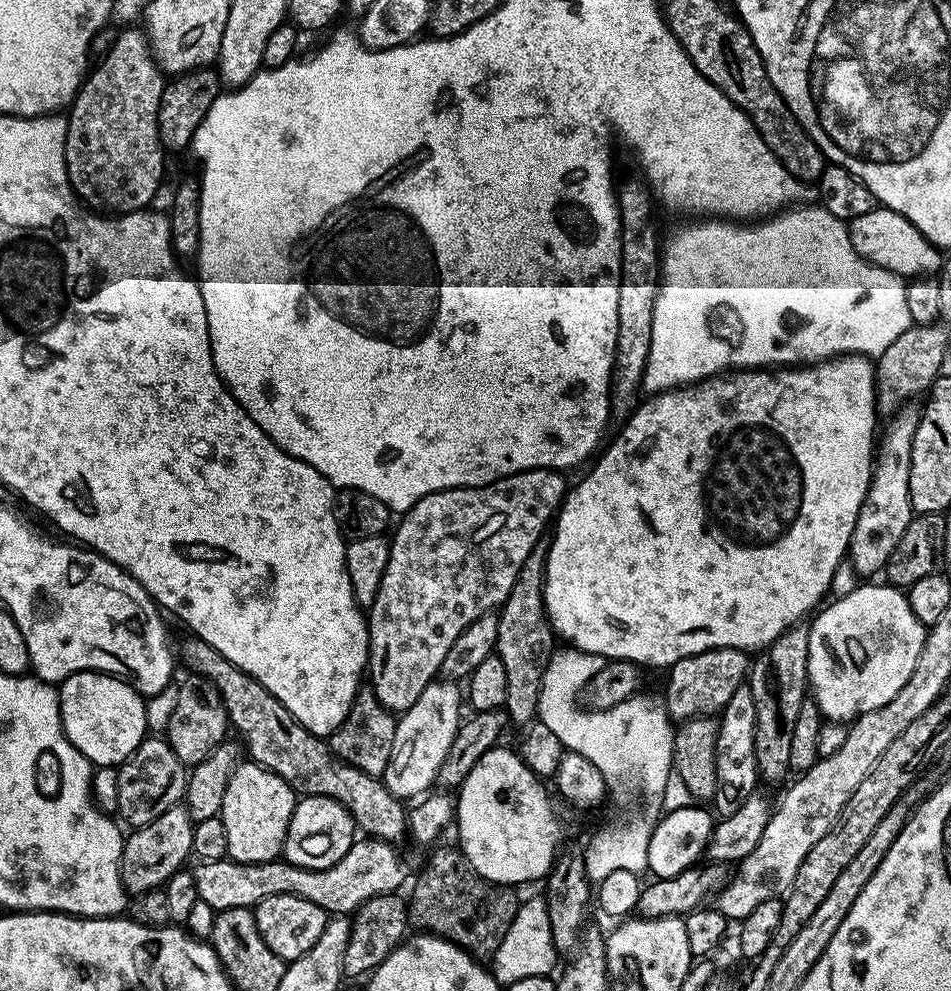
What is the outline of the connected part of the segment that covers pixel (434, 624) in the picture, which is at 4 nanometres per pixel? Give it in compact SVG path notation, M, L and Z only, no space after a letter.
M531 468L525 472L510 474L506 478L495 480L493 484L482 484L479 488L447 488L441 492L426 494L415 506L399 517L400 525L398 525L398 520L395 525L395 528L397 527L396 533L394 533L394 528L390 536L388 565L380 579L378 594L366 610L368 622L368 666L366 676L369 681L372 679L370 681L372 692L378 698L378 702L382 702L382 706L386 706L386 710L390 710L393 714L410 710L410 706L414 706L414 702L418 702L422 690L426 690L426 686L440 676L442 662L446 658L450 646L454 646L454 642L458 642L458 634L462 634L462 630L466 630L466 626L470 622L474 622L480 616L489 615L503 604L514 586L514 578L518 578L518 570L522 570L522 562L526 562L526 558L530 558L530 550L534 550L536 543L545 535L544 527L547 524L549 527L553 523L560 505L564 503L566 487L564 488L564 480L560 476L563 475L555 468Z

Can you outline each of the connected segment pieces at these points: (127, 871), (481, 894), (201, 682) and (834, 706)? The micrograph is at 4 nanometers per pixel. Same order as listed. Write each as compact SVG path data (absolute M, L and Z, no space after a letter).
M177 806L154 818L154 822L129 831L120 859L120 880L125 892L137 896L146 890L163 888L175 872L181 871L185 867L184 859L192 856L193 827L188 811Z
M455 847L439 848L425 862L412 888L412 897L407 897L408 923L421 933L435 934L457 944L481 962L487 961L495 957L502 938L506 938L506 930L510 930L510 922L520 909L517 889L484 880Z
M188 674L184 681L179 681L178 698L170 713L166 739L170 750L178 754L180 761L186 766L202 762L215 748L225 743L227 732L230 732L230 725L219 690L205 676Z
M876 582L861 583L864 584L861 588L846 593L829 608L821 607L815 613L816 621L811 621L808 630L810 696L821 717L828 722L852 722L857 716L885 706L898 690L902 690L902 686L906 686L906 682L910 682L910 674L914 674L914 666L918 666L918 654L922 654L926 626L914 618L907 595L887 582L872 583Z

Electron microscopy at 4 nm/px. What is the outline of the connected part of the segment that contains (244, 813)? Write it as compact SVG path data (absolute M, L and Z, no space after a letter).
M251 762L237 763L226 782L226 794L222 798L219 818L226 826L227 859L243 864L261 864L277 859L283 853L286 830L296 809L298 794L281 776L266 770L261 764Z

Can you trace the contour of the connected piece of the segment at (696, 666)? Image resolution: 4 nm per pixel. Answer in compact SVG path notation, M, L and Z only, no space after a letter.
M711 648L702 654L682 658L666 672L668 685L662 689L662 695L668 716L674 722L683 722L695 716L717 715L726 702L730 702L734 690L746 683L749 671L749 653L737 648Z

